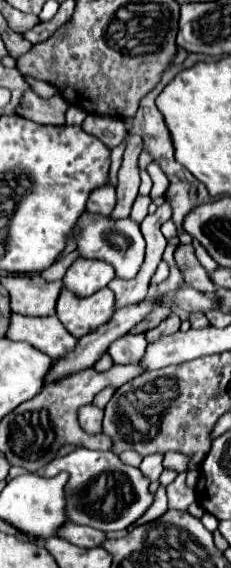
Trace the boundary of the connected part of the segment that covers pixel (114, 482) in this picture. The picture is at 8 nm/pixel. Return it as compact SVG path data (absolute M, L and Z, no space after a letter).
M82 447L68 453L66 457L54 459L44 469L44 473L60 471L70 473L70 481L66 487L68 519L78 525L88 525L104 533L122 531L138 521L154 501L154 495L150 493L150 479L144 477L140 469L122 463L120 457L112 451L90 451Z

